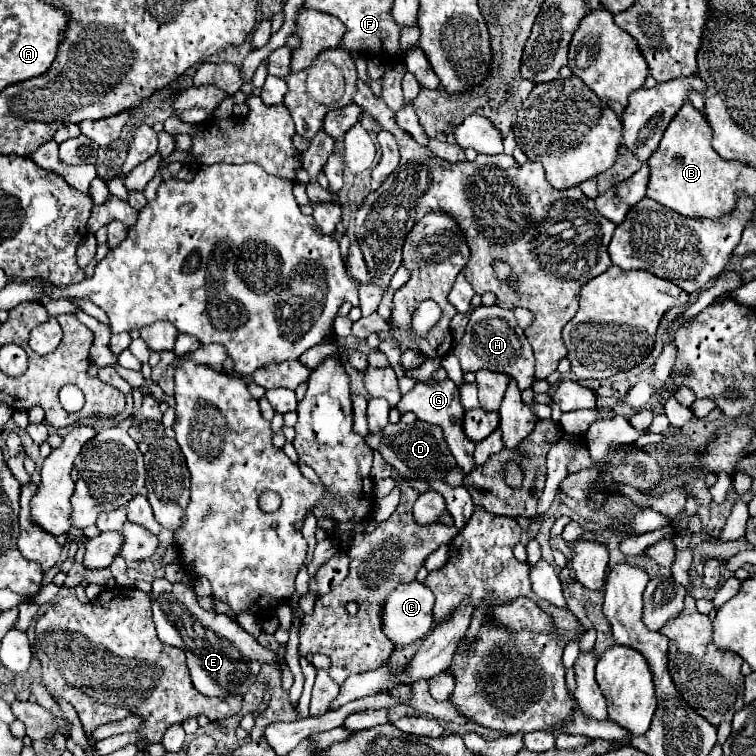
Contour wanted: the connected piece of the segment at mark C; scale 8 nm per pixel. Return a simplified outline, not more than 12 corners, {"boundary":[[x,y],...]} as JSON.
{"boundary":[[407,582],[385,600],[383,632],[411,644],[433,626],[435,596]]}

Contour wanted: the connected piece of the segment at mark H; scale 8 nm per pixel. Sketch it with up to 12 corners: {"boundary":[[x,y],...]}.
{"boundary":[[473,310],[455,344],[463,372],[535,380],[533,348],[513,312]]}

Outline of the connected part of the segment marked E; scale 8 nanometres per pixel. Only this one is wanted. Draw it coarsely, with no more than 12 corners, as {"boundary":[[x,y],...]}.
{"boundary":[[155,578],[159,640],[205,696],[243,696],[279,662],[191,586]]}

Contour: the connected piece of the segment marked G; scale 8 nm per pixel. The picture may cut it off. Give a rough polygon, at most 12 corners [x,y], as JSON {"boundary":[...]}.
{"boundary":[[453,380],[415,384],[397,410],[443,426],[465,474],[475,444],[463,436],[463,408]]}

